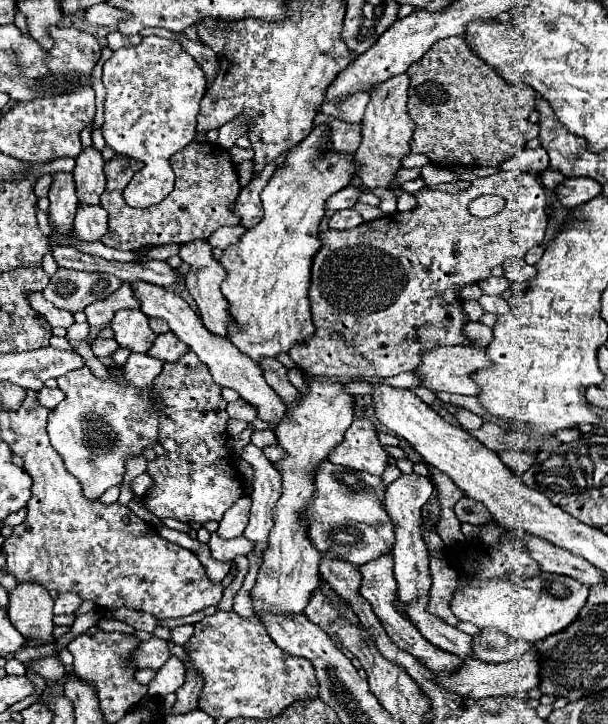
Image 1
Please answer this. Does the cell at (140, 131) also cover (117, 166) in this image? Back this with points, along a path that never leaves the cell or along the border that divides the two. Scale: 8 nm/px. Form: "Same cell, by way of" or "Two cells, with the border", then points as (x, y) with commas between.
Two cells, with the border (117, 154), (126, 155), (126, 157), (143, 162), (143, 169), (140, 169), (132, 177), (128, 186), (125, 186), (123, 196), (124, 201), (128, 205)

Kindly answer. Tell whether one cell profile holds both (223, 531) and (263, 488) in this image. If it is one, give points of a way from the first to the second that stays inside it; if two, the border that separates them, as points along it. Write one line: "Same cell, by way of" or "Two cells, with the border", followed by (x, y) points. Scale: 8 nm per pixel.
Two cells, with the border (243, 536), (243, 532), (246, 530), (247, 527), (247, 522), (249, 522), (249, 514), (251, 509), (251, 497), (249, 496)

